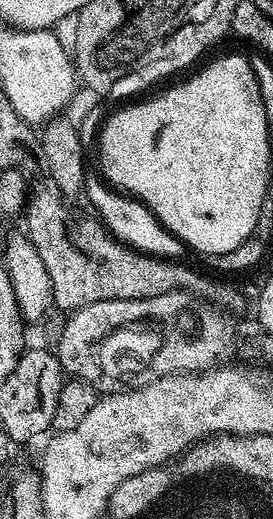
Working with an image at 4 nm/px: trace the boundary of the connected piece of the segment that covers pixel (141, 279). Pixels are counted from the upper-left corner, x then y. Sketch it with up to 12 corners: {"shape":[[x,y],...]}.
{"shape":[[55,180],[23,208],[54,304],[188,292],[236,313],[245,299],[181,261],[77,223]]}

